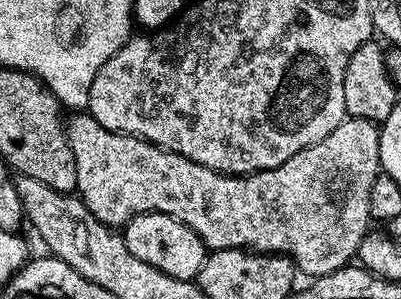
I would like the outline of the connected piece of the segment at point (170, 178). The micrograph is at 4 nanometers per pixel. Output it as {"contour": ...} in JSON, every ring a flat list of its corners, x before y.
{"contour":[[87,113,73,115,76,116,67,120,66,130,74,153,74,165,78,165,76,191,90,213,113,229,123,228,125,223,147,211,166,213,194,229,205,248,221,251,242,247,286,255,295,263,297,272,307,277,329,275,349,266,356,259,358,245,362,245,370,230,370,189,381,175,382,168,380,127,365,119,345,117,330,137,302,149,302,153,294,153,290,161,282,161,282,165,269,171,255,171,253,175,224,175,145,139,106,129]]}

